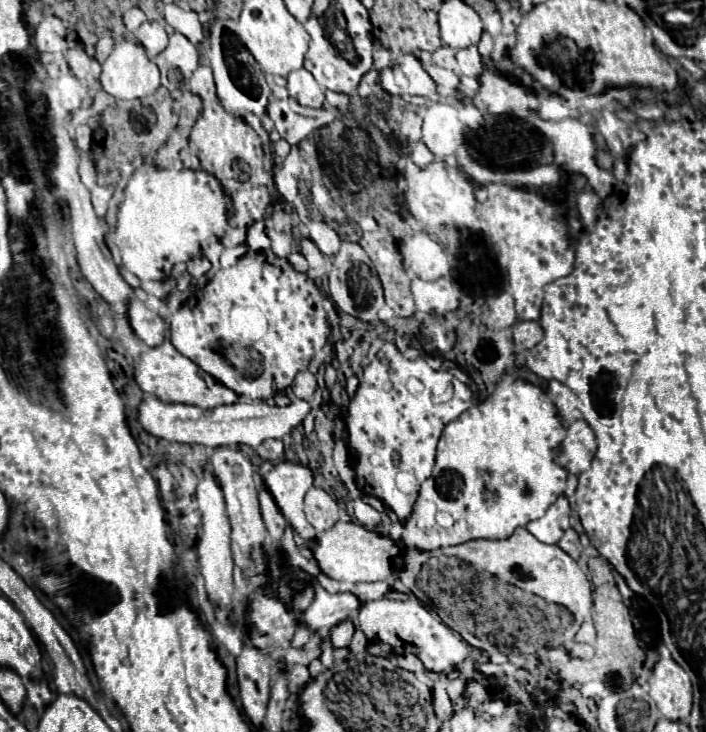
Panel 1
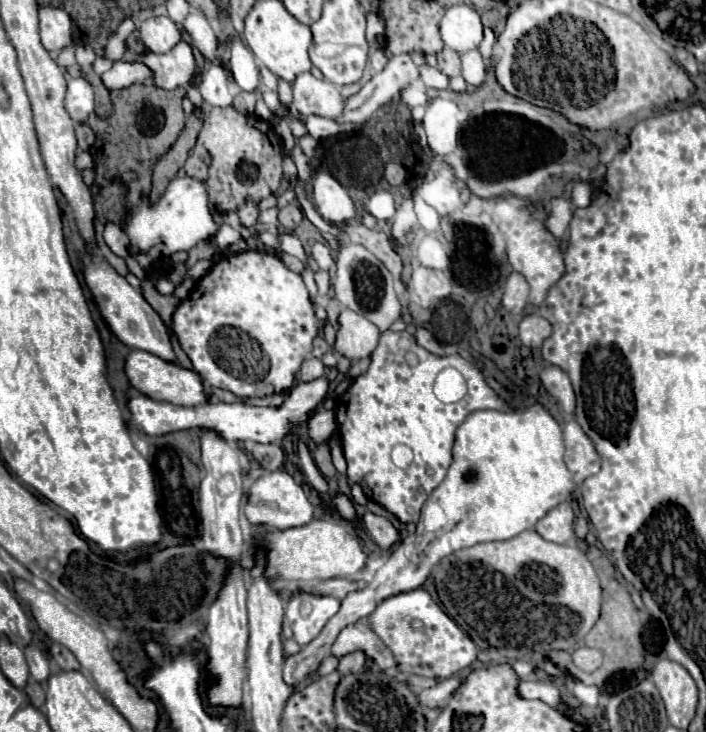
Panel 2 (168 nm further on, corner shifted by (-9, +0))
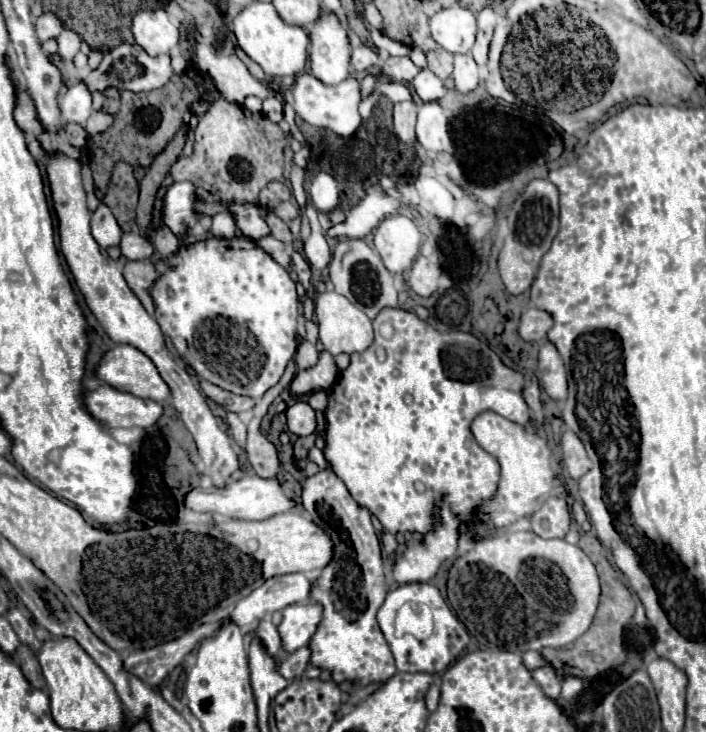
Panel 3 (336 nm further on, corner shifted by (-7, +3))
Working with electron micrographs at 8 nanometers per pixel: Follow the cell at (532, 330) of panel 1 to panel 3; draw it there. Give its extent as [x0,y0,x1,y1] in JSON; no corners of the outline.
[518,308,552,342]

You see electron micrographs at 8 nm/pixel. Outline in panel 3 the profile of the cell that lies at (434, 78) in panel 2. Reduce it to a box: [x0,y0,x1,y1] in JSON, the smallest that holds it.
[384,58,420,84]

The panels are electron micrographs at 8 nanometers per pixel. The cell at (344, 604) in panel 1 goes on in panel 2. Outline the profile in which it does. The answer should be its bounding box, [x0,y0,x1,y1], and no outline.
[286,593,340,647]

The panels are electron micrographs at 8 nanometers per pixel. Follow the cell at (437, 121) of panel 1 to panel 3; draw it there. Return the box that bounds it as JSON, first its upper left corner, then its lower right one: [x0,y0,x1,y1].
[416,102,452,152]

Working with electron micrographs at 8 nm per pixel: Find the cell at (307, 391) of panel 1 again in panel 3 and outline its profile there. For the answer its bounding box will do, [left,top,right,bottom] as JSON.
[294,340,320,370]

